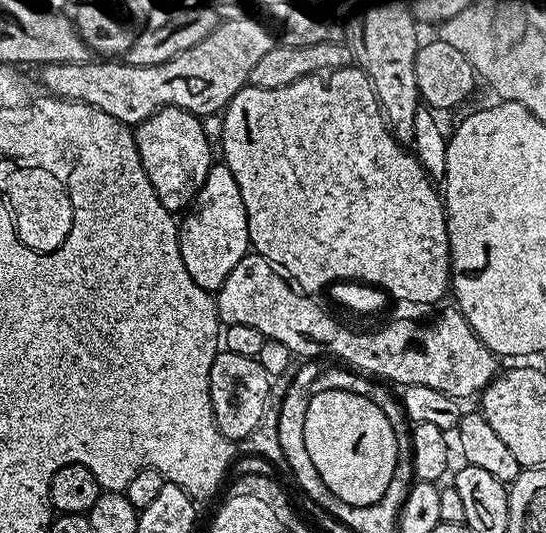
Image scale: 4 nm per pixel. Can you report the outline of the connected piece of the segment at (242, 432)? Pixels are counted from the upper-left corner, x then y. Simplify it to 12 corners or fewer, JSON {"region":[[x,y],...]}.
{"region":[[218,352],[211,407],[244,442],[263,419],[270,376],[256,357]]}

